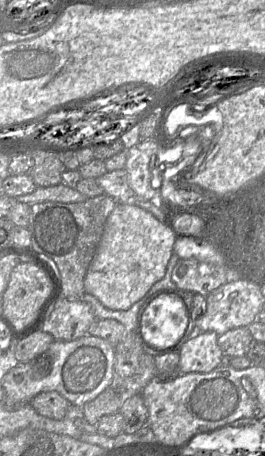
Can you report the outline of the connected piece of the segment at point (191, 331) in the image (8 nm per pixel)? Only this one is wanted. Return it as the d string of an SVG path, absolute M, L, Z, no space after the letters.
M176 289L176 291L165 291L161 293L174 293L177 294L184 303L186 304L186 307L189 311L189 323L187 326L187 329L180 340L180 342L177 344L177 346L165 350L155 350L154 348L151 348L150 346L144 344L144 352L149 353L152 356L158 356L163 355L165 353L169 353L172 351L179 351L181 346L192 336L196 333L196 321L202 317L206 312L206 296L203 296L196 292L191 291L183 291L180 289Z

